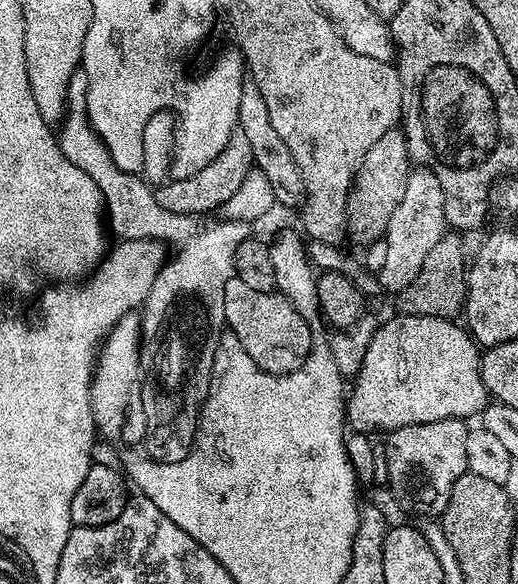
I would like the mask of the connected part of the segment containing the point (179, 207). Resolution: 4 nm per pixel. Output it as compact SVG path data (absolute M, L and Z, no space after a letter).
M237 131L229 135L229 143L225 143L221 155L217 155L217 159L209 163L209 167L197 171L197 175L189 175L189 179L164 180L164 185L160 189L156 188L154 195L157 203L165 207L165 211L173 211L186 217L195 217L200 215L199 213L211 213L214 209L216 212L222 210L223 205L229 199L233 199L237 187L245 183L245 175L253 172L254 164L253 152L249 147L247 136Z

